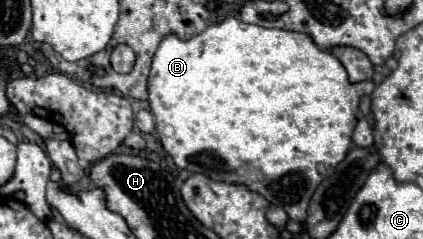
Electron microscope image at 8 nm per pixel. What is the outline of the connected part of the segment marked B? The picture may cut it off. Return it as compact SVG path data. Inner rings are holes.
M226 17L222 23L212 23L208 25L202 33L190 37L190 39L180 39L176 33L170 33L162 37L158 51L152 57L152 69L148 75L148 103L150 111L154 113L156 119L156 133L158 139L164 147L164 151L174 159L174 163L180 169L186 169L190 173L202 173L214 181L230 181L230 183L244 183L256 193L262 193L272 205L282 207L292 221L304 223L306 221L306 207L308 201L314 193L314 189L326 179L330 173L334 173L338 161L346 157L350 145L352 145L352 131L356 125L356 111L362 95L368 95L374 91L372 81L362 81L358 85L350 83L346 77L346 69L342 63L328 51L320 49L306 37L304 33L294 33L294 31L284 31L284 29L268 29L260 25L250 25L244 23L236 17Z

